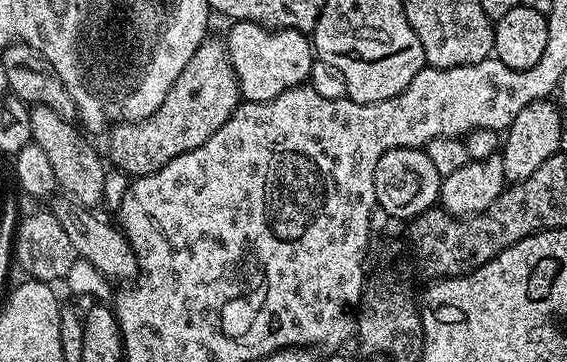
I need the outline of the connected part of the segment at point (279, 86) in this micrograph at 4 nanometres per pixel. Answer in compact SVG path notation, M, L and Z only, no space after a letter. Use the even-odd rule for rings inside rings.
M236 20L230 25L225 43L227 57L239 83L239 94L247 102L265 102L290 88L308 83L313 44L304 33L292 28L262 28L257 22Z

